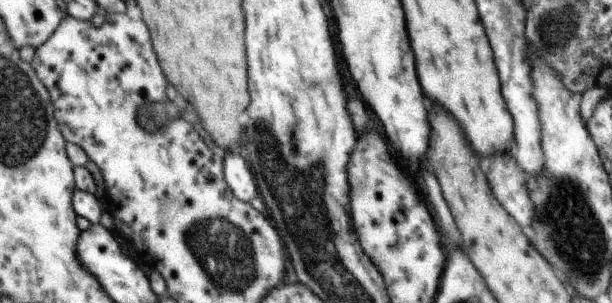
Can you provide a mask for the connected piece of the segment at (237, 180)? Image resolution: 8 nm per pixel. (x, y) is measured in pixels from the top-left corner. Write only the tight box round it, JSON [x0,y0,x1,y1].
[223,150,257,202]

